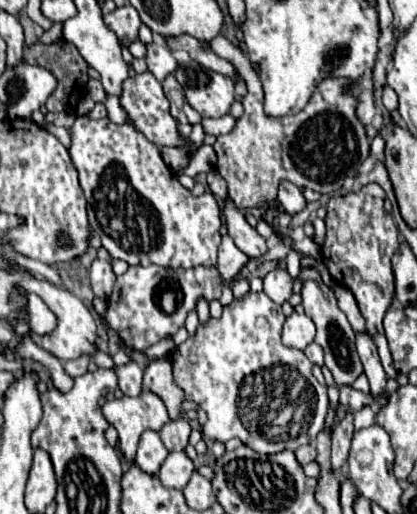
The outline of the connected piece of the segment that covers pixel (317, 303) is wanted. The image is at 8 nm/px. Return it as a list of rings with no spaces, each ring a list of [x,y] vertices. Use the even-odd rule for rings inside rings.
[[[300,267],[298,279],[302,281],[302,307],[306,311],[306,315],[314,321],[316,325],[316,343],[324,349],[326,355],[326,367],[332,371],[336,383],[340,385],[352,385],[356,381],[356,377],[362,373],[362,363],[358,359],[356,347],[354,347],[354,339],[356,333],[352,331],[346,315],[340,311],[338,301],[334,291],[322,283],[322,277],[318,273],[316,267]]]

